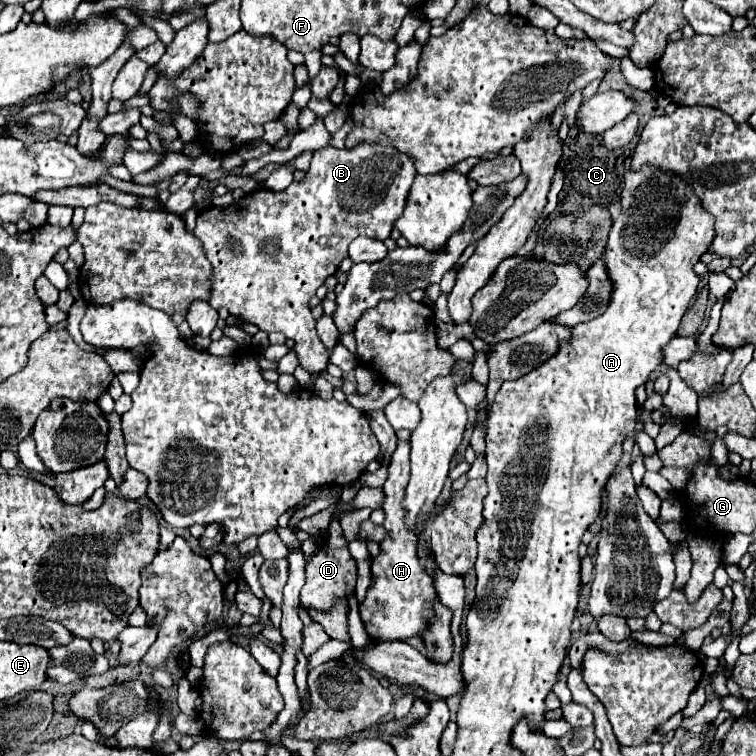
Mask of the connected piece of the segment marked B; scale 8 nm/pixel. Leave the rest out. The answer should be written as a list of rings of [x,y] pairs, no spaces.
[[[357,145],[353,149],[333,149],[333,147],[325,147],[325,149],[319,149],[313,153],[313,161],[311,161],[311,167],[309,171],[305,173],[305,177],[301,181],[293,181],[285,191],[271,191],[267,187],[259,187],[251,193],[247,193],[241,201],[235,201],[231,203],[229,207],[207,207],[203,211],[199,211],[197,215],[197,227],[195,227],[195,237],[203,243],[203,249],[205,249],[205,255],[207,259],[211,261],[213,265],[213,295],[209,299],[209,305],[213,309],[219,309],[219,307],[225,307],[229,309],[231,315],[237,315],[241,317],[243,321],[249,321],[253,325],[257,325],[259,329],[271,333],[271,331],[281,331],[285,333],[285,337],[293,339],[295,341],[295,353],[299,357],[299,363],[301,367],[305,367],[309,373],[321,373],[325,367],[327,367],[327,351],[325,351],[325,345],[321,343],[321,339],[317,337],[317,331],[315,331],[315,317],[311,315],[311,309],[309,309],[309,299],[315,295],[315,291],[323,285],[323,281],[329,277],[329,275],[335,275],[339,263],[347,257],[347,247],[349,243],[359,237],[359,235],[369,235],[373,239],[379,239],[379,241],[385,241],[393,229],[393,223],[397,221],[397,217],[401,217],[403,209],[405,209],[405,197],[409,195],[409,189],[413,185],[413,177],[417,175],[417,171],[413,169],[413,161],[409,161],[409,157],[405,157],[403,153],[397,153],[397,149],[393,147],[387,147],[387,145]]]

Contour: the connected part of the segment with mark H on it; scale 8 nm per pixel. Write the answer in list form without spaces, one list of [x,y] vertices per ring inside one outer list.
[[[399,441],[391,457],[389,477],[383,485],[383,527],[389,531],[389,535],[381,543],[381,553],[371,561],[373,583],[367,589],[363,603],[359,605],[359,615],[371,641],[405,641],[409,637],[421,637],[433,617],[433,605],[437,601],[433,579],[427,575],[423,561],[417,555],[417,535],[405,529],[405,511],[401,509],[405,483],[409,483],[409,443]]]

